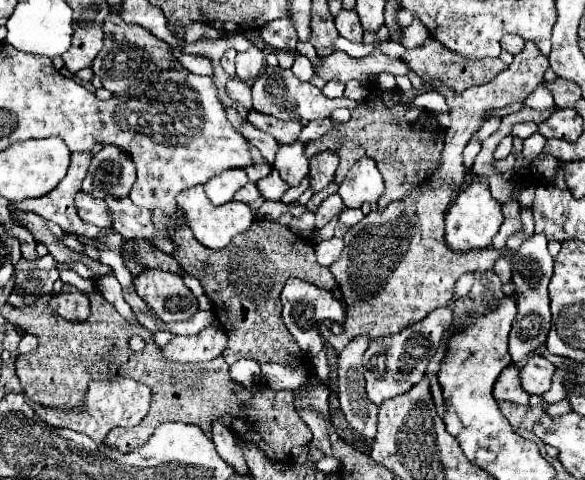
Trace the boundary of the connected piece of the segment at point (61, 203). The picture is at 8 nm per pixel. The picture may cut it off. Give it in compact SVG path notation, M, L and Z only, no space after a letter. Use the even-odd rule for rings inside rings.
M78 153L78 155L72 155L68 173L66 173L66 177L58 183L58 187L56 187L54 191L50 191L50 195L44 195L44 197L38 197L38 199L24 199L24 201L20 203L20 211L32 211L32 213L40 215L42 219L54 221L54 223L60 225L66 233L80 233L80 235L84 235L84 237L104 237L104 235L116 233L112 227L110 227L110 229L102 229L102 227L84 223L84 221L78 217L76 203L74 203L74 195L80 191L80 183L82 183L82 179L86 177L86 167L88 167L90 159L92 159L90 153Z

